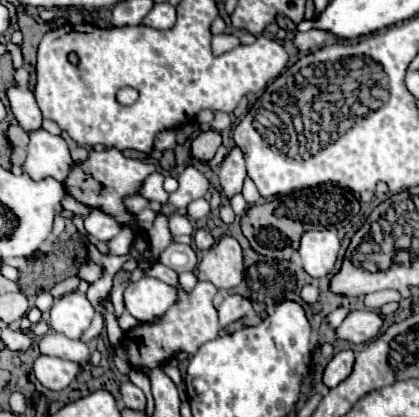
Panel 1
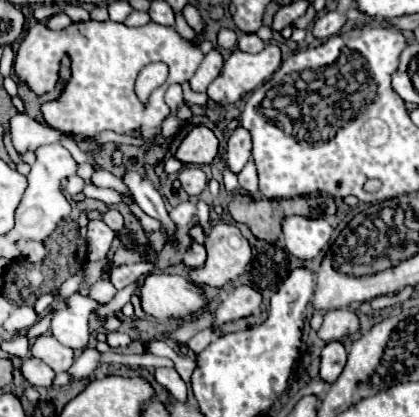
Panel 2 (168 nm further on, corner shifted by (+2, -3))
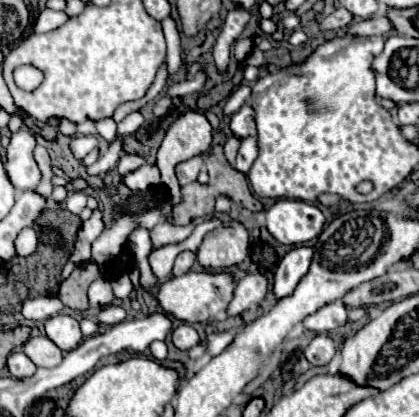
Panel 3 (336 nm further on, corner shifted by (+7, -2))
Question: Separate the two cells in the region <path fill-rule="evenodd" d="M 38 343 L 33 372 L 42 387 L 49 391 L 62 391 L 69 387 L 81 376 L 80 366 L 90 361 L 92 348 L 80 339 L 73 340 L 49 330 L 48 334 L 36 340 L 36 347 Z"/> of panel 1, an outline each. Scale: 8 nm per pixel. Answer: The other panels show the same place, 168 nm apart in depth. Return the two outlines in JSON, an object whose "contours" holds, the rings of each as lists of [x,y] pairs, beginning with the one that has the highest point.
{"contours":[[[[49,330],[48,334],[36,340],[36,347],[39,343],[39,351],[36,350],[37,354],[54,356],[56,358],[61,358],[63,360],[68,360],[75,362],[80,366],[90,361],[91,346],[89,344],[84,344],[81,340],[73,340],[72,338],[63,337],[63,334]]],[[[37,354],[33,362],[33,372],[42,387],[49,391],[62,391],[74,379],[81,376],[80,365],[54,356]]]]}

